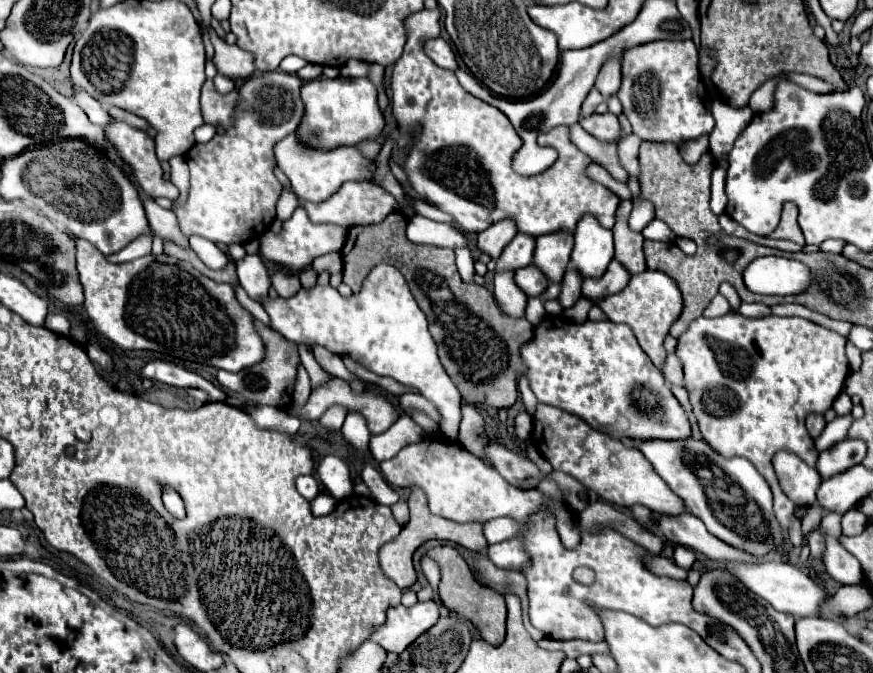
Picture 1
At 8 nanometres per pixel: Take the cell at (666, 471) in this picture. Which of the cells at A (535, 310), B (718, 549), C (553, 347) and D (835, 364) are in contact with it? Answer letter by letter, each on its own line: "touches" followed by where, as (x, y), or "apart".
A: apart
B: touches (726, 541)
C: touches (660, 437)
D: touches (758, 472)

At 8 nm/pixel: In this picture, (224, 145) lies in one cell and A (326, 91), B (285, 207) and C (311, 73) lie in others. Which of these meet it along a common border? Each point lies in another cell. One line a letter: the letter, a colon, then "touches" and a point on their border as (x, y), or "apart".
A: touches (303, 105)
B: touches (276, 202)
C: touches (299, 77)

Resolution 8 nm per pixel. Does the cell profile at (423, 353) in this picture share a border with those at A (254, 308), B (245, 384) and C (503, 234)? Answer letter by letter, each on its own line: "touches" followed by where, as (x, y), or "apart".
A: touches (265, 311)
B: touches (281, 335)
C: apart

